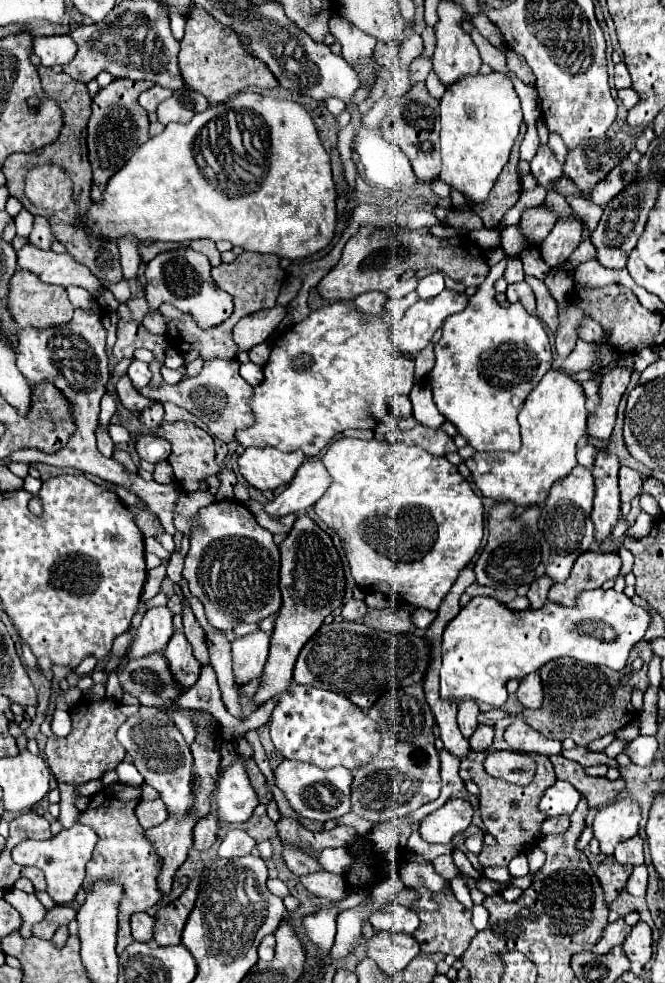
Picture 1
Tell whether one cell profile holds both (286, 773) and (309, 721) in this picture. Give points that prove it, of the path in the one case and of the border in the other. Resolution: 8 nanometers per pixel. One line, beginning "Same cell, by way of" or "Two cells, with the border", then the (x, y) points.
Two cells, with the border (284, 759), (308, 762), (325, 770), (335, 766), (344, 766), (351, 770)

